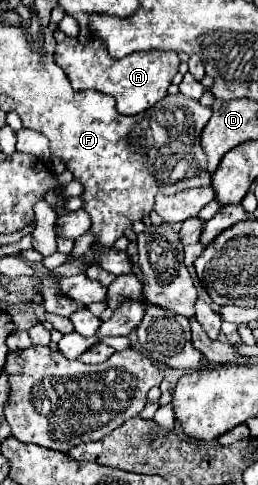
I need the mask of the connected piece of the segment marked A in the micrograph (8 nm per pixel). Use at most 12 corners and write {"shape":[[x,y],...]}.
{"shape":[[103,40],[57,44],[75,90],[99,90],[119,114],[157,104],[175,52],[111,58]]}

